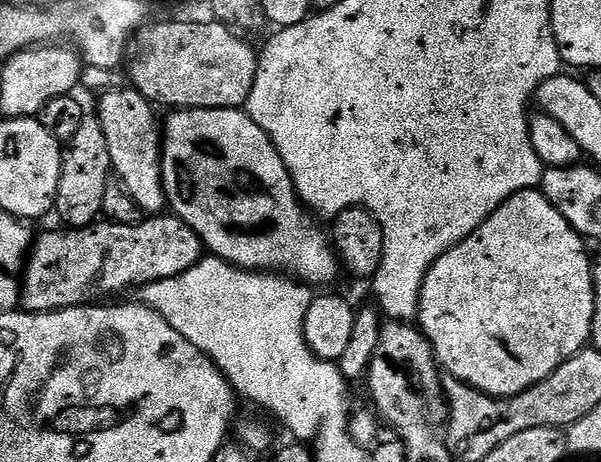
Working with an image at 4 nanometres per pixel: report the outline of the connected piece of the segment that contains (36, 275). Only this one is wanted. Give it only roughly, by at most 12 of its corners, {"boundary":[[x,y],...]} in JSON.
{"boundary":[[174,213],[47,231],[28,313],[95,305],[204,258]]}

